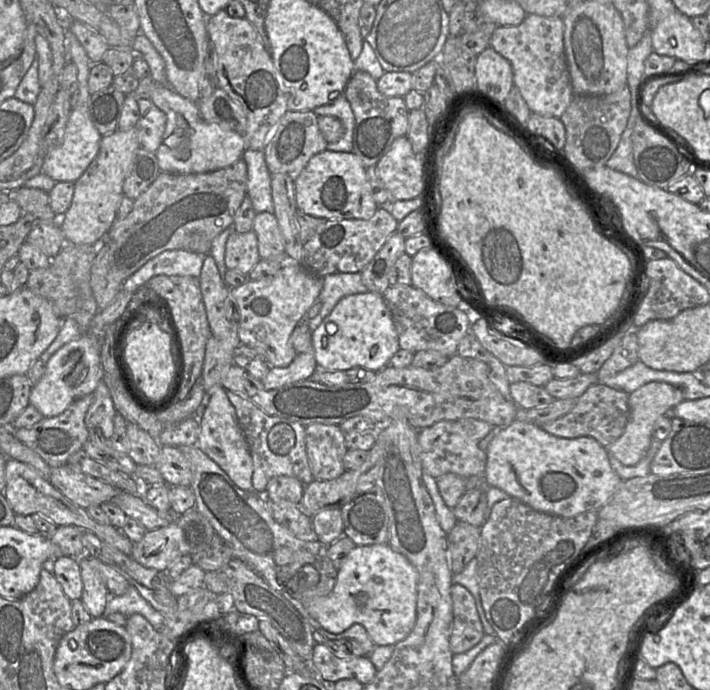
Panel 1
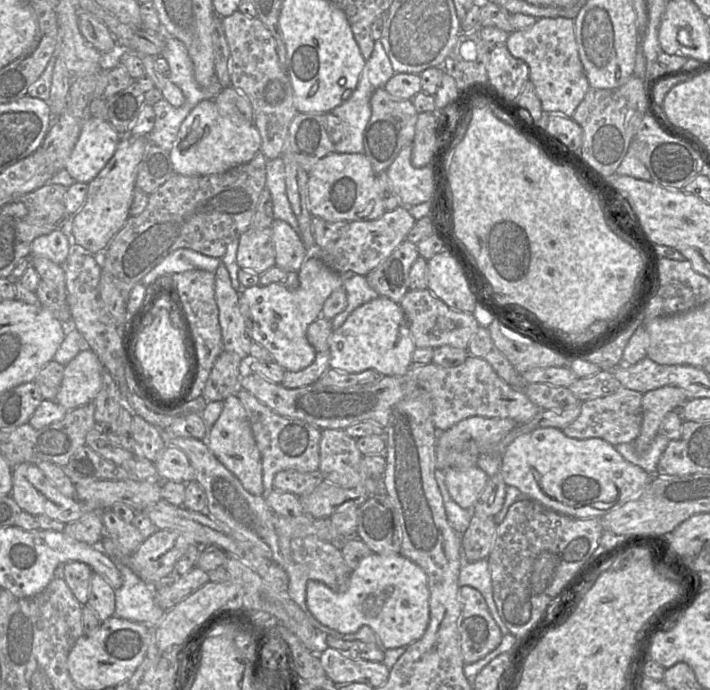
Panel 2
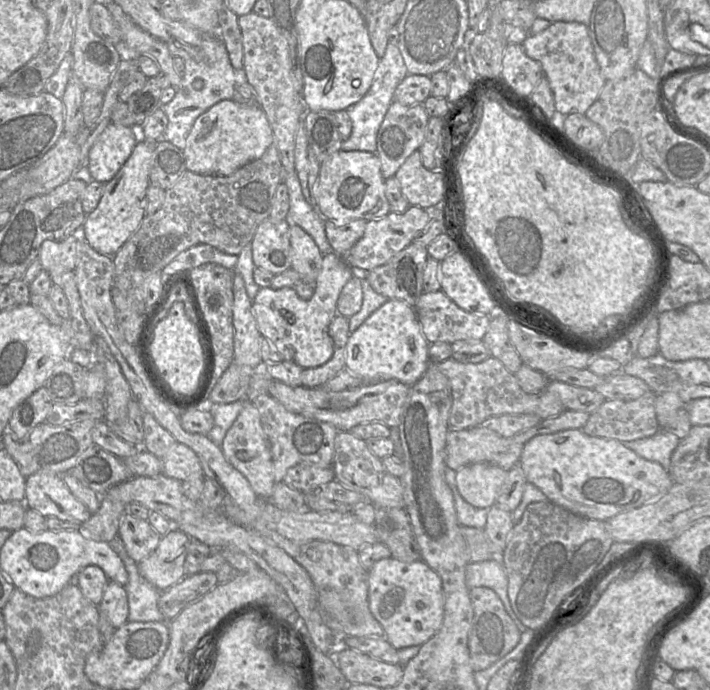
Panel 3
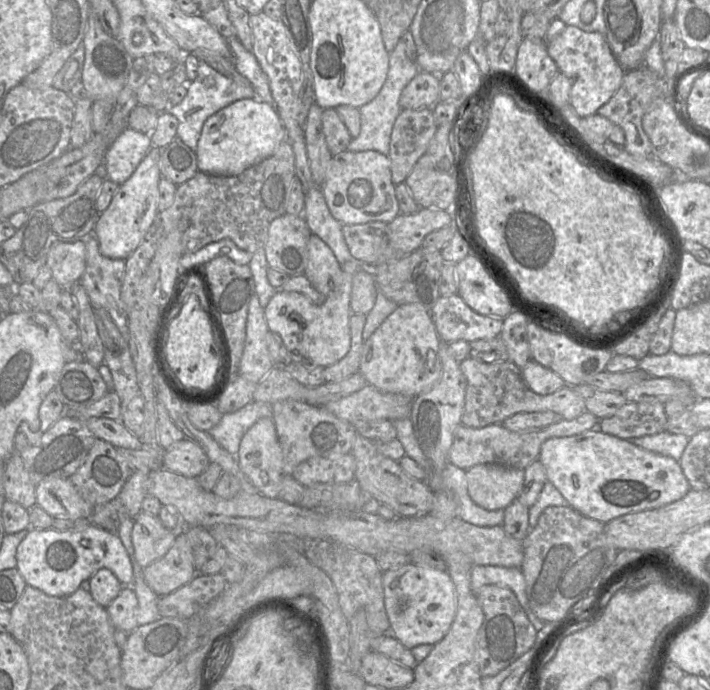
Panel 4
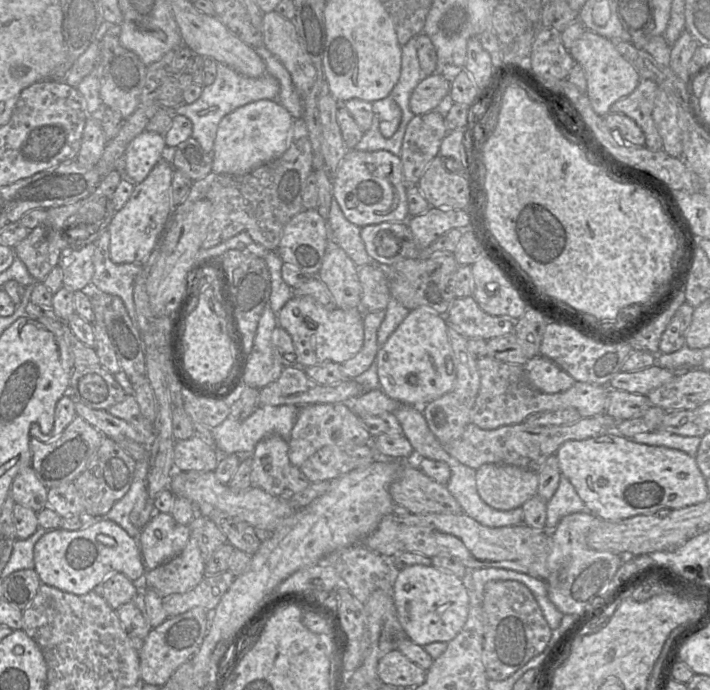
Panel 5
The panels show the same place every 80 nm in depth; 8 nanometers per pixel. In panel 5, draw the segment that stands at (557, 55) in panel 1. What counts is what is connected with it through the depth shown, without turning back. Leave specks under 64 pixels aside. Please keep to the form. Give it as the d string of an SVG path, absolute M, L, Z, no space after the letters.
M585 30L568 51L584 70L587 80L586 94L599 116L608 114L612 104L632 93L641 80L638 72L611 40L589 30Z

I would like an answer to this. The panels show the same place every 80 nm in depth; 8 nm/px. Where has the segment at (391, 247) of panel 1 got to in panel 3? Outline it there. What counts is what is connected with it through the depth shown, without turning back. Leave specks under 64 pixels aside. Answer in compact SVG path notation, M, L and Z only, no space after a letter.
M412 242L386 264L370 270L366 280L386 298L413 304L425 293L423 272L429 257L426 247Z

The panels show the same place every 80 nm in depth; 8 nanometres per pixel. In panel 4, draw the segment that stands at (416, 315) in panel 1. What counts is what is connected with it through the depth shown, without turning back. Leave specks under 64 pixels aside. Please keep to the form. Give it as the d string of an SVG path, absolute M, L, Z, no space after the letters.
M457 294L441 296L429 312L439 338L445 343L493 339L503 327L503 319L475 312Z

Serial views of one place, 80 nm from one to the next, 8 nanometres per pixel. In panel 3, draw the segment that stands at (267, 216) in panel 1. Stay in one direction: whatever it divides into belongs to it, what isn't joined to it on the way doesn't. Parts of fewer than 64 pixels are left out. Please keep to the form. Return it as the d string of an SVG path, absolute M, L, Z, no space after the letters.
M290 224L289 240L291 247L291 269L296 271L309 284L315 284L322 267L324 254L313 238L298 225Z

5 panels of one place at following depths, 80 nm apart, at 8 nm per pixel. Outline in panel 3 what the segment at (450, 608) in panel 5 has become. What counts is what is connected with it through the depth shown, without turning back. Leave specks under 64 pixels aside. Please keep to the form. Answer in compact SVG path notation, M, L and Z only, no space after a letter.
M393 557L378 560L368 569L369 609L382 625L386 639L397 650L422 646L441 628L445 597L440 576L422 560L403 562Z

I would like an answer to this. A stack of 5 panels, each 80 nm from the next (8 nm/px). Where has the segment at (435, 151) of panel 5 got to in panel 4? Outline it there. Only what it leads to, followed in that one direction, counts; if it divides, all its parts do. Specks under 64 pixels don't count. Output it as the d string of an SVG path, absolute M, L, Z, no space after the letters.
M432 107L401 110L392 127L387 154L394 184L405 181L416 162L426 153L437 127Z

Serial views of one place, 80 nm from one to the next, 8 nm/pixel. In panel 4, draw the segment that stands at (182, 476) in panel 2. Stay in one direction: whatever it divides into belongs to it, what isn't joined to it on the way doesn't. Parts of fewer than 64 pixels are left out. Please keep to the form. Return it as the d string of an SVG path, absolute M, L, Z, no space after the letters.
M186 438L172 445L163 456L163 468L186 477L197 477L210 464L205 450Z

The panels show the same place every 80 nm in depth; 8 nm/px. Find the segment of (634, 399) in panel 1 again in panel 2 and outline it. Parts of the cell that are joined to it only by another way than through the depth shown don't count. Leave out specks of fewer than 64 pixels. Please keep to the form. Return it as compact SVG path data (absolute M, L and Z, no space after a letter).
M663 386L643 394L643 420L640 434L631 443L637 454L645 453L659 433L665 416L679 408L687 399L685 392L674 386Z

